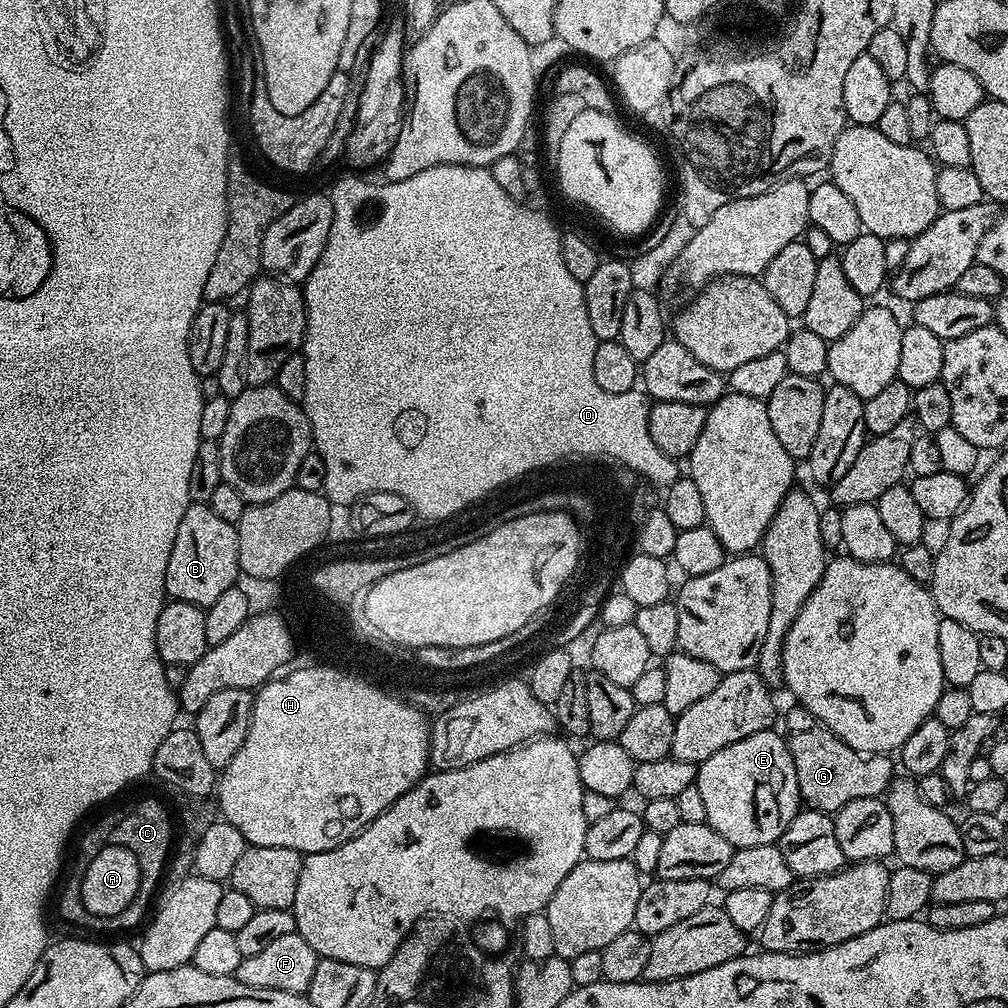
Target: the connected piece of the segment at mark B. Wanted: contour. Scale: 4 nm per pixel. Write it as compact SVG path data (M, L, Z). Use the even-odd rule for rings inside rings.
M207 503L189 504L182 522L178 522L178 538L174 538L170 562L166 562L165 593L174 600L207 606L233 587L240 575L236 525L218 518Z

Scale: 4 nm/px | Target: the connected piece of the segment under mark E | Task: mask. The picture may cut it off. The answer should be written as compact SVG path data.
M776 730L750 734L750 738L742 738L742 742L734 742L718 750L718 754L710 754L710 758L706 758L697 767L695 784L706 806L706 822L718 834L722 834L722 838L726 838L733 849L776 844L786 826L790 826L802 808L794 762L783 735Z

